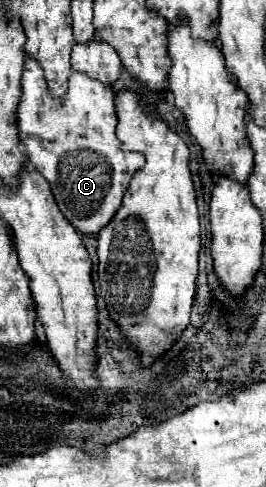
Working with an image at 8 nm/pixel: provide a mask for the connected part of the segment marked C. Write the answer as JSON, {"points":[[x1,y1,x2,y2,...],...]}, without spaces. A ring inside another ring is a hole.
{"points":[[102,39,74,43,72,67,68,93,64,97,54,97,46,87,42,67,36,59,26,55,22,73,22,99,16,121,28,161,50,183,60,211,80,233,92,237,102,227,106,227,106,223,118,211,130,177,144,165,144,155,136,151,124,151,122,141,116,137,116,93,108,85,118,79,122,63,114,47,106,45]]}

